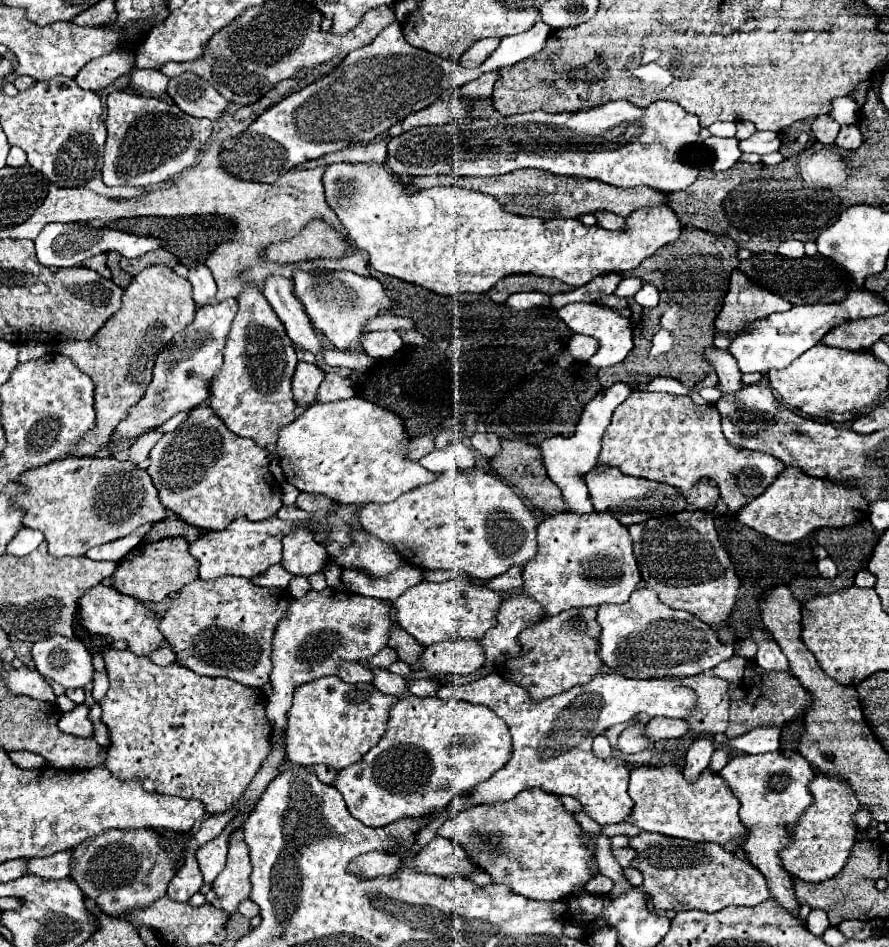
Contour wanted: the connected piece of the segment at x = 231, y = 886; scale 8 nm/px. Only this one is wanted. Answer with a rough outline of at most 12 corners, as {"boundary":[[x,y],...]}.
{"boundary":[[242,831],[230,835],[228,863],[214,879],[212,905],[232,917],[252,889]]}

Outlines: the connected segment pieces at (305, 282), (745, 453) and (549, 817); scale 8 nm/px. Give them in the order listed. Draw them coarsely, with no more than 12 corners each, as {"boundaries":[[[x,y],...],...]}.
{"boundaries":[[[296,271],[294,293],[336,349],[390,309],[374,277]],[[632,391],[598,463],[678,489],[730,515],[784,469],[730,445],[714,405]],[[540,789],[474,805],[436,835],[528,899],[592,877],[580,825]]]}

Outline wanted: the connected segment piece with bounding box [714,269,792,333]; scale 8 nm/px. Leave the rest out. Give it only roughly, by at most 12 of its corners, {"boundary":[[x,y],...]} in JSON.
{"boundary":[[732,271],[718,331],[736,333],[748,321],[788,311],[780,295]]}

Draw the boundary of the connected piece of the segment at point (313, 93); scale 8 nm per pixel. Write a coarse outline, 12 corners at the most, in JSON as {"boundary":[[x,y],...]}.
{"boundary":[[400,25],[284,97],[222,147],[242,181],[370,143],[450,87],[532,57],[502,37],[480,67],[414,49]]}

